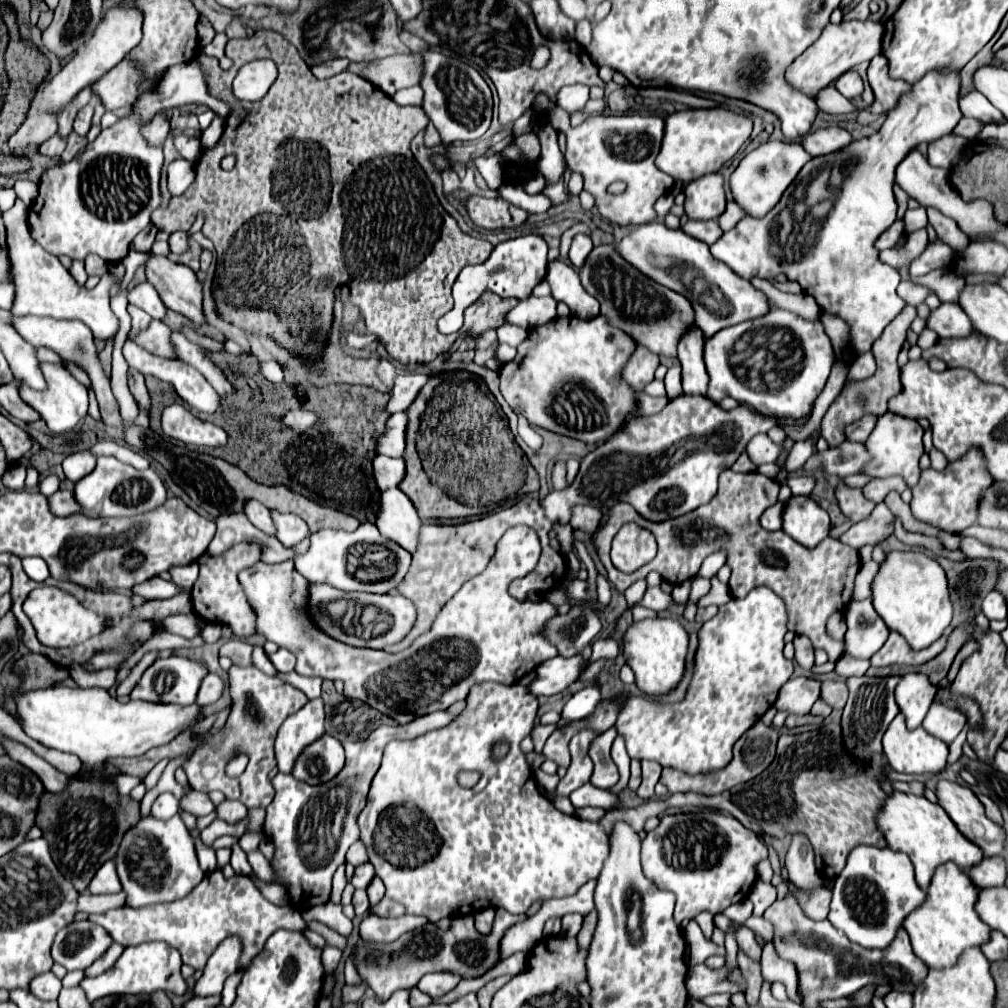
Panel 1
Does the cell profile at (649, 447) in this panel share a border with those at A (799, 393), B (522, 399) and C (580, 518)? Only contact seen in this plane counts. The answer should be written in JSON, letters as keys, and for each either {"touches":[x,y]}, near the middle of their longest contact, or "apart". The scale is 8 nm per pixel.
{"A":{"touches":[711,400]},"B":{"touches":[607,438]},"C":{"touches":[581,504]}}

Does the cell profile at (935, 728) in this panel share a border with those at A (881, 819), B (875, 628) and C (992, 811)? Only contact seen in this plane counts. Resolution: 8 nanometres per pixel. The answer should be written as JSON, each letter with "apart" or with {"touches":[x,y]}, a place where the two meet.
{"A":"apart","B":"apart","C":"apart"}

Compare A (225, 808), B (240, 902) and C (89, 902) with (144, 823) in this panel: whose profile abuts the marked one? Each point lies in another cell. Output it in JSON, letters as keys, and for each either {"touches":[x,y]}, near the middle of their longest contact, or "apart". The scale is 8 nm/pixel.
{"A":"apart","B":{"touches":[167,901]},"C":{"touches":[126,895]}}

